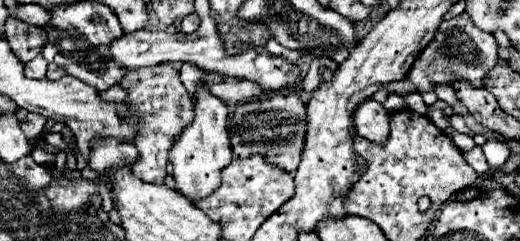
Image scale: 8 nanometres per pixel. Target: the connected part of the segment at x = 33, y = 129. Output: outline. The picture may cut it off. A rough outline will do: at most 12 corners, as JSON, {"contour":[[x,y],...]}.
{"contour":[[27,113],[21,119],[21,129],[33,141],[41,135],[47,119],[43,115]]}

